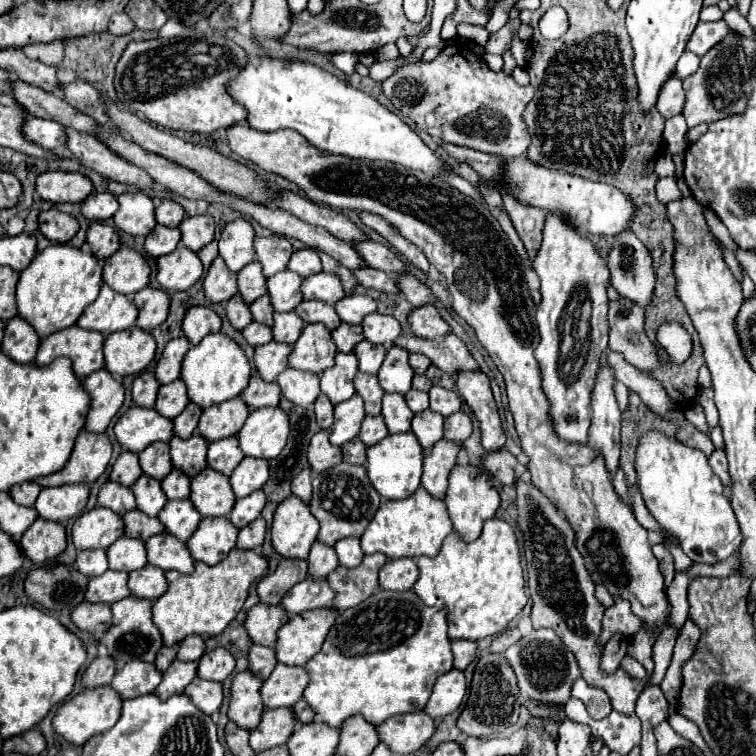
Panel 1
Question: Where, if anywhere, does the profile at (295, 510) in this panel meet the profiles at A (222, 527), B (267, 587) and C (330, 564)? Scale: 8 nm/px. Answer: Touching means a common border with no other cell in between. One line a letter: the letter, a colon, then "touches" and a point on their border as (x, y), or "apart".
A: apart
B: touches (293, 558)
C: touches (310, 548)

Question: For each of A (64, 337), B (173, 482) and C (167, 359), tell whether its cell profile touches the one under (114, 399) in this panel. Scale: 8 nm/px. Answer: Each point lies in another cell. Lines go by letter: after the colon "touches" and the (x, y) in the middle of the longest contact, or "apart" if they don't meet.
A: touches (92, 372)
B: apart
C: apart

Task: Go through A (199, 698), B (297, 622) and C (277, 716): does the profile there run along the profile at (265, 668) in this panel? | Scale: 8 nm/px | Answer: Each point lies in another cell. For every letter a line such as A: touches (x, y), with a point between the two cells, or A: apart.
A: apart
B: touches (275, 655)
C: apart

